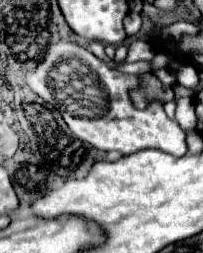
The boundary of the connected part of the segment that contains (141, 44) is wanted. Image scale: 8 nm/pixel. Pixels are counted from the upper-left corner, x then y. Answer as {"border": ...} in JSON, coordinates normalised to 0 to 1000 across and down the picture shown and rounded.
{"border":[[[655,158],[631,190],[631,217],[611,245],[670,245],[685,237],[754,233],[768,202],[749,178],[704,158]]]}

